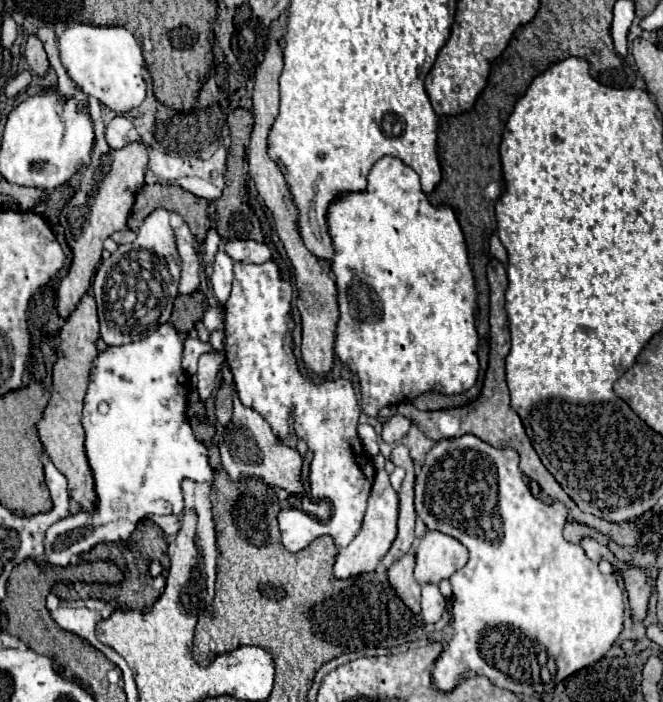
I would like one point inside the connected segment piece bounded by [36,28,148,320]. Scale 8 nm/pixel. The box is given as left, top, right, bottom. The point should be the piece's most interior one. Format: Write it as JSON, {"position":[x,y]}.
{"position":[100,207]}

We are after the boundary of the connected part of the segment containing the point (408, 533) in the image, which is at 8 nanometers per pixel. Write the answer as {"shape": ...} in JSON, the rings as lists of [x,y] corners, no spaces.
{"shape":[[[406,470],[406,478],[404,478],[402,488],[398,492],[398,496],[400,496],[398,536],[396,536],[392,548],[388,550],[388,554],[382,560],[386,566],[390,566],[394,560],[402,558],[410,550],[410,546],[414,542],[414,522],[416,522],[416,512],[414,512],[414,480],[416,480],[414,470]]]}

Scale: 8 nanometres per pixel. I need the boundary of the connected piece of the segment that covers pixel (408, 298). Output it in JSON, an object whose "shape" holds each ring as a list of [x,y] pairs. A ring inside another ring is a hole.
{"shape":[[[384,156],[380,158],[370,174],[368,174],[368,190],[364,194],[344,194],[336,200],[328,210],[328,230],[334,242],[334,262],[332,272],[336,276],[338,296],[340,296],[340,322],[338,322],[338,338],[336,338],[336,356],[342,364],[346,364],[360,380],[362,390],[362,412],[366,416],[376,416],[380,408],[388,404],[412,402],[416,396],[424,392],[442,392],[442,394],[460,394],[476,384],[478,378],[478,332],[474,324],[474,308],[476,308],[476,288],[472,270],[468,264],[468,250],[464,242],[464,234],[460,230],[458,220],[454,220],[454,212],[448,206],[434,208],[426,194],[420,188],[418,174],[402,164],[398,158]]]}

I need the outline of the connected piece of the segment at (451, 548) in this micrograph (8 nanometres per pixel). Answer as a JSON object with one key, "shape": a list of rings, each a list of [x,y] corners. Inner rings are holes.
{"shape":[[[428,530],[416,550],[414,576],[420,584],[438,584],[440,580],[450,578],[458,568],[462,568],[466,560],[468,552],[462,542],[438,530]]]}

